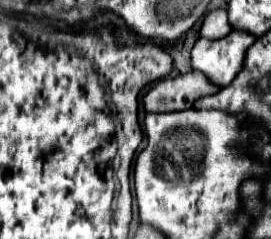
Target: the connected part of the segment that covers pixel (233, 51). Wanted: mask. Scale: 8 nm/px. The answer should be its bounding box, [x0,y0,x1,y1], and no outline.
[190,31,254,87]

